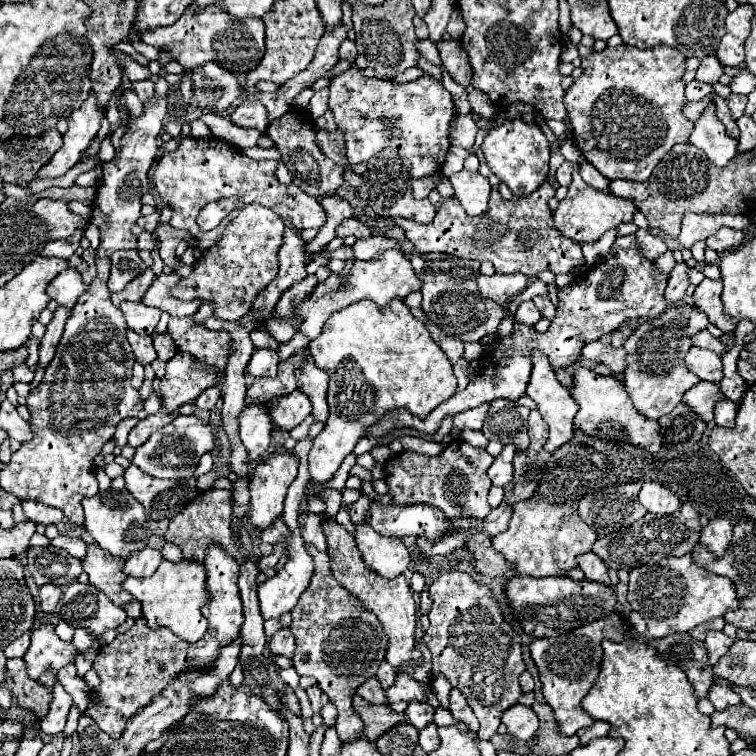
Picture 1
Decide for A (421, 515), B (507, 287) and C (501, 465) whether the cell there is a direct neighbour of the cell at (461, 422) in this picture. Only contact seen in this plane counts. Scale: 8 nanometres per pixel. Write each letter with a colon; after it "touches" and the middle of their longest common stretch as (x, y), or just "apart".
A: apart
B: apart
C: apart

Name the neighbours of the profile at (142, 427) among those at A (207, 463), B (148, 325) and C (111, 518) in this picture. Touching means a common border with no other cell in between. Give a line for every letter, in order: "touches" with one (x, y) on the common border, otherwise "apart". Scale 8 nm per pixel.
A: apart
B: apart
C: apart

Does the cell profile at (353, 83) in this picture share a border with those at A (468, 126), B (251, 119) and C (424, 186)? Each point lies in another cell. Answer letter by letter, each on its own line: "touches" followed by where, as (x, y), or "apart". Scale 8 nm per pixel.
A: touches (448, 130)
B: apart
C: touches (427, 176)

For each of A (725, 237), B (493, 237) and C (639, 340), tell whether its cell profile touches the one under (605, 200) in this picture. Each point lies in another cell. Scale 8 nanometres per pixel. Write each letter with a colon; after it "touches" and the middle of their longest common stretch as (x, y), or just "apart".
A: apart
B: touches (562, 233)
C: apart

